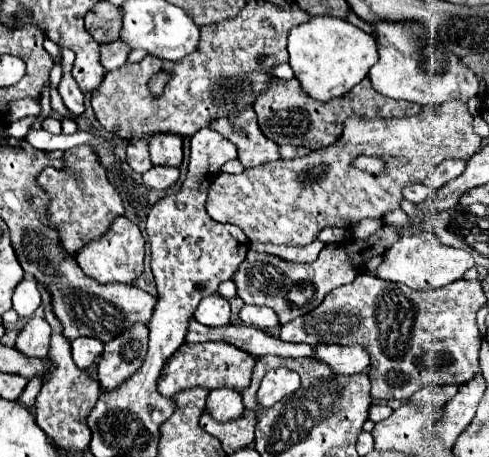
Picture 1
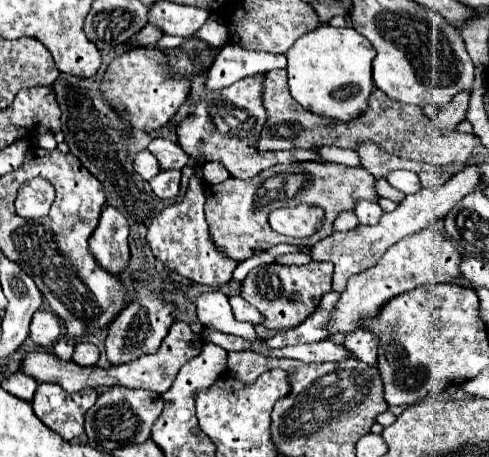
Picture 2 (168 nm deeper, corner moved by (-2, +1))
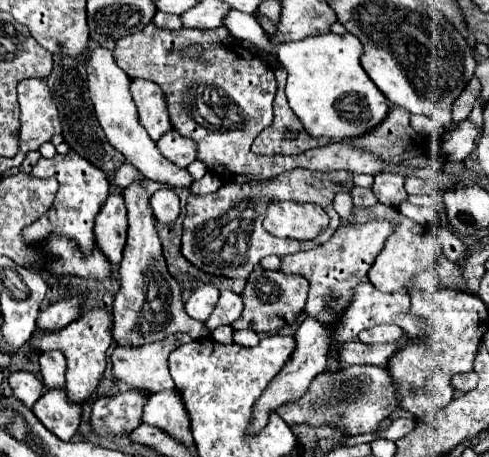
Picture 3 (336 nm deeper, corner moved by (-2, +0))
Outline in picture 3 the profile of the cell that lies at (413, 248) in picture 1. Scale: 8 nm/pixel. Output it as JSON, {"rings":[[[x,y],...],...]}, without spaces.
{"rings":[[[369,279],[361,281],[353,289],[351,303],[343,309],[341,319],[337,319],[333,325],[327,325],[327,323],[323,323],[315,317],[307,317],[295,333],[297,349],[295,349],[295,355],[291,355],[291,363],[287,363],[287,367],[283,367],[283,371],[279,371],[279,375],[275,377],[275,383],[271,383],[271,387],[267,387],[263,399],[259,399],[257,407],[255,407],[255,419],[257,421],[251,425],[251,433],[259,431],[259,427],[263,427],[267,423],[267,415],[271,411],[275,411],[279,405],[287,403],[289,399],[297,399],[299,395],[303,395],[303,391],[309,387],[311,379],[327,367],[325,357],[333,347],[339,347],[341,343],[355,339],[363,329],[377,327],[381,323],[399,325],[409,335],[423,335],[423,331],[427,331],[427,323],[409,315],[409,295],[407,293],[403,293],[403,291],[401,293],[383,293]]]}

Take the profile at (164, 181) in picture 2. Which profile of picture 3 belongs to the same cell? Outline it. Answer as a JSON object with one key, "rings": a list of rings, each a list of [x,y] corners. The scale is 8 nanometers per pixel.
{"rings":[[[169,187],[157,189],[151,195],[151,209],[161,223],[173,223],[179,215],[179,195]]]}

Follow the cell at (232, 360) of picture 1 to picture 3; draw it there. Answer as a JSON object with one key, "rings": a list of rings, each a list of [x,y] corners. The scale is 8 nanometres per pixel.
{"rings":[[[173,333],[169,337],[165,337],[163,341],[155,341],[155,343],[147,343],[143,347],[117,347],[111,355],[111,365],[113,365],[113,379],[115,381],[123,381],[131,387],[137,389],[145,389],[149,393],[157,393],[157,391],[165,391],[165,389],[175,389],[175,383],[169,375],[169,367],[167,367],[167,357],[171,351],[175,351],[179,345],[189,343],[191,337],[185,333]]]}

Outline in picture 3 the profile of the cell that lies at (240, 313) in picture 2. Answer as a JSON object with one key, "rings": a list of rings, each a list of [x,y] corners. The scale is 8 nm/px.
{"rings":[[[221,289],[219,303],[217,303],[215,311],[211,313],[211,317],[205,321],[205,327],[209,331],[207,339],[213,339],[213,331],[217,327],[231,325],[233,321],[237,321],[241,313],[243,313],[243,299],[241,299],[241,295],[229,291],[229,289]]]}

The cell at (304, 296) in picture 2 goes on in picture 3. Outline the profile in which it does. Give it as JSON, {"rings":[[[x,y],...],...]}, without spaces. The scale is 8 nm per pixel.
{"rings":[[[261,265],[255,267],[255,271],[249,275],[247,285],[243,289],[243,303],[245,311],[239,321],[235,321],[233,329],[253,329],[257,333],[271,333],[279,331],[285,325],[293,325],[305,311],[307,303],[307,291],[309,281],[303,275],[287,275],[281,271],[267,271]]]}

